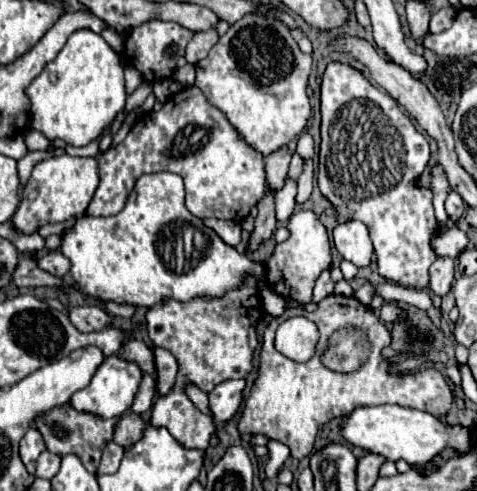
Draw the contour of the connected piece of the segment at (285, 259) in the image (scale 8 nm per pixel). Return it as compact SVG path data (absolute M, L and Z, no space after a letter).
M299 210L295 212L287 222L289 238L275 246L271 258L267 260L267 282L269 286L285 298L297 300L299 304L307 304L313 298L313 286L323 270L329 270L333 264L331 256L331 242L327 236L325 226L311 210Z

